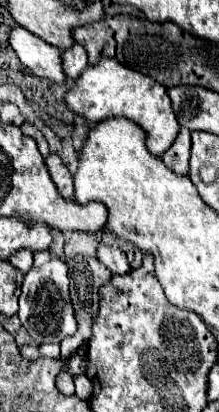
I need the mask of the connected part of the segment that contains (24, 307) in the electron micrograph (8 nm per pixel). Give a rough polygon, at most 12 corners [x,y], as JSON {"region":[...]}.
{"region":[[33,253],[21,325],[37,345],[77,331],[67,263]]}

